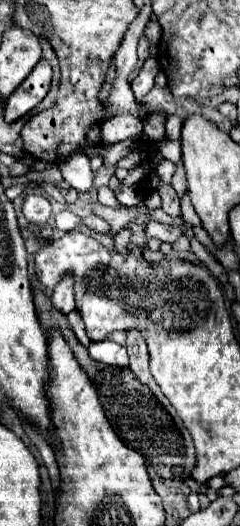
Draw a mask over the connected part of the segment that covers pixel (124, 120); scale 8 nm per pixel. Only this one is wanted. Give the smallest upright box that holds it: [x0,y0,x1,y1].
[101,115,143,145]

